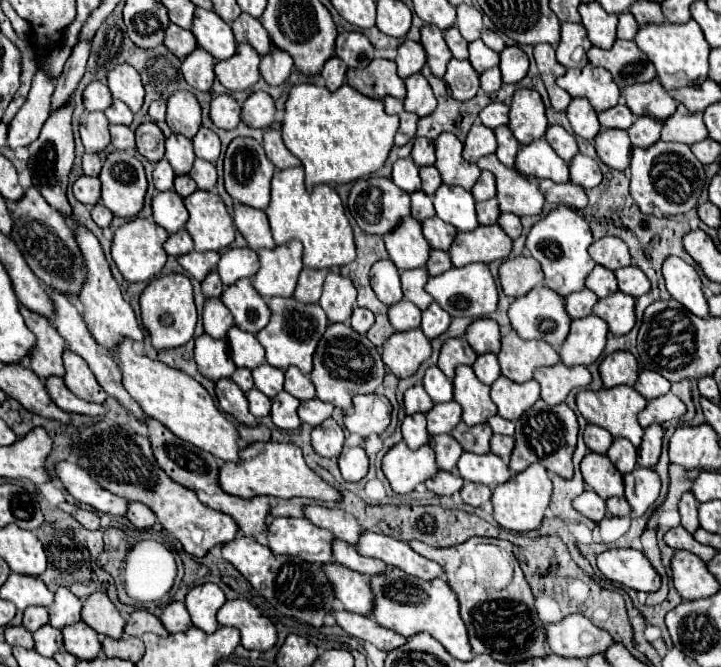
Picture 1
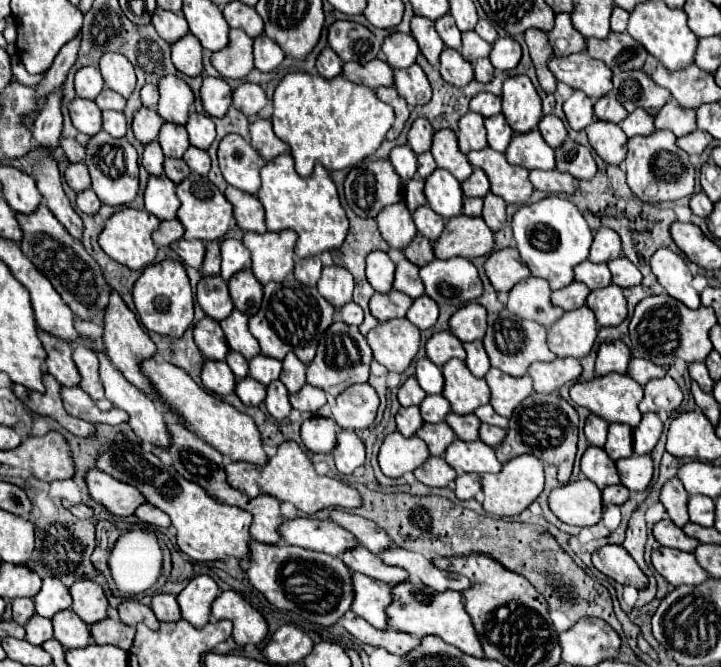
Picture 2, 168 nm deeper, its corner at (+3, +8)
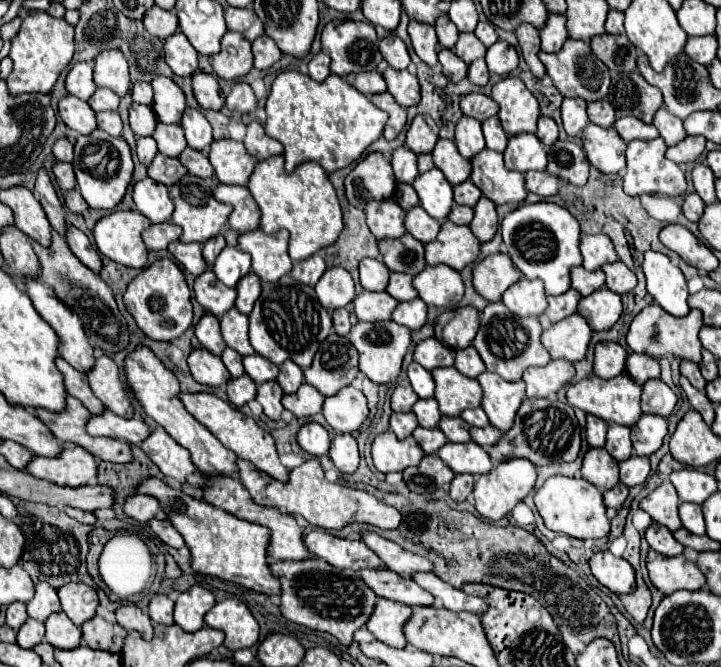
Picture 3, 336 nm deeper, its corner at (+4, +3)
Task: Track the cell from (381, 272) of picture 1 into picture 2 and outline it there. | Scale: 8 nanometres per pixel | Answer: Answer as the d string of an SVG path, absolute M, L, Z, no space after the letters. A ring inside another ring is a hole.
M375 251L367 255L367 279L379 293L389 293L393 289L395 263L385 251Z

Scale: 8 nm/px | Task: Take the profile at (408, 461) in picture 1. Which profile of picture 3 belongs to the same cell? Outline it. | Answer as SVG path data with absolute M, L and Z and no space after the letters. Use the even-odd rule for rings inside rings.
M390 430L382 432L372 442L372 462L380 472L402 472L408 466L416 466L424 456L420 444L410 436L398 440Z

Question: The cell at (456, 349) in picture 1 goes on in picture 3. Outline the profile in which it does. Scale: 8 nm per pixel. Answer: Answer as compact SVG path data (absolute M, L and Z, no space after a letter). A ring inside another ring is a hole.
M426 338L426 340L416 344L414 362L424 366L426 370L432 370L432 368L438 368L438 366L452 366L454 356L452 356L452 350L446 348L446 344L442 344L440 340Z

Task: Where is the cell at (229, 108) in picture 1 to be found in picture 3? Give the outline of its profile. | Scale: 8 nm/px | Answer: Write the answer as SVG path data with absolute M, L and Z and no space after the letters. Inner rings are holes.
M202 70L194 72L192 90L194 90L194 98L198 100L198 104L202 108L220 110L224 106L224 96L222 96L220 86L218 86L218 82L216 82L216 78L212 74L206 74Z

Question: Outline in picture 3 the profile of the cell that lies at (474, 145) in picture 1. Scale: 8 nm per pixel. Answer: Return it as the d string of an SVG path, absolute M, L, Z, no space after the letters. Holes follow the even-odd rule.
M462 116L460 122L456 124L456 138L454 138L454 142L458 146L458 152L464 158L476 156L484 148L484 136L482 136L480 122L470 118L470 116Z

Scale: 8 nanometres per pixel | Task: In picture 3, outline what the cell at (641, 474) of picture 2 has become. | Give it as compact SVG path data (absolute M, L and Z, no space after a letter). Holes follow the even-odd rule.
M632 456L620 462L620 482L624 482L628 488L646 482L648 474L650 474L650 462L646 456Z

